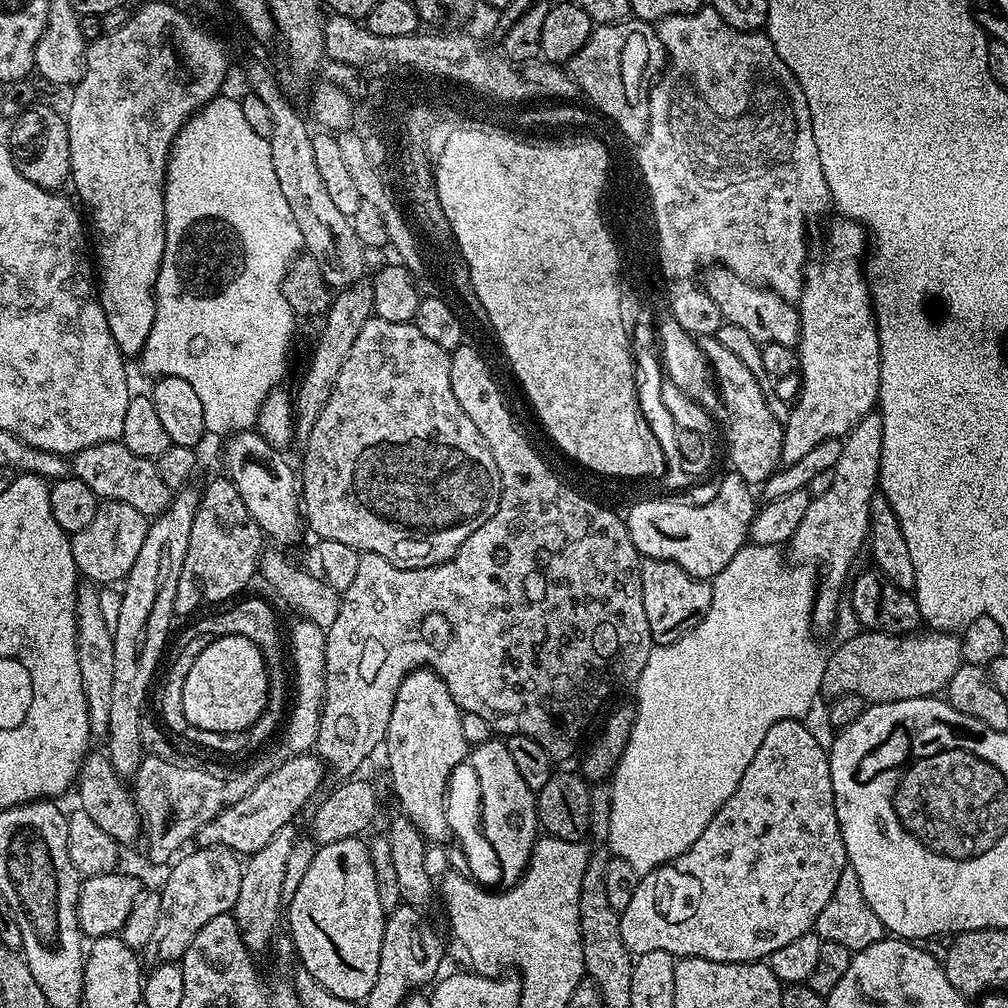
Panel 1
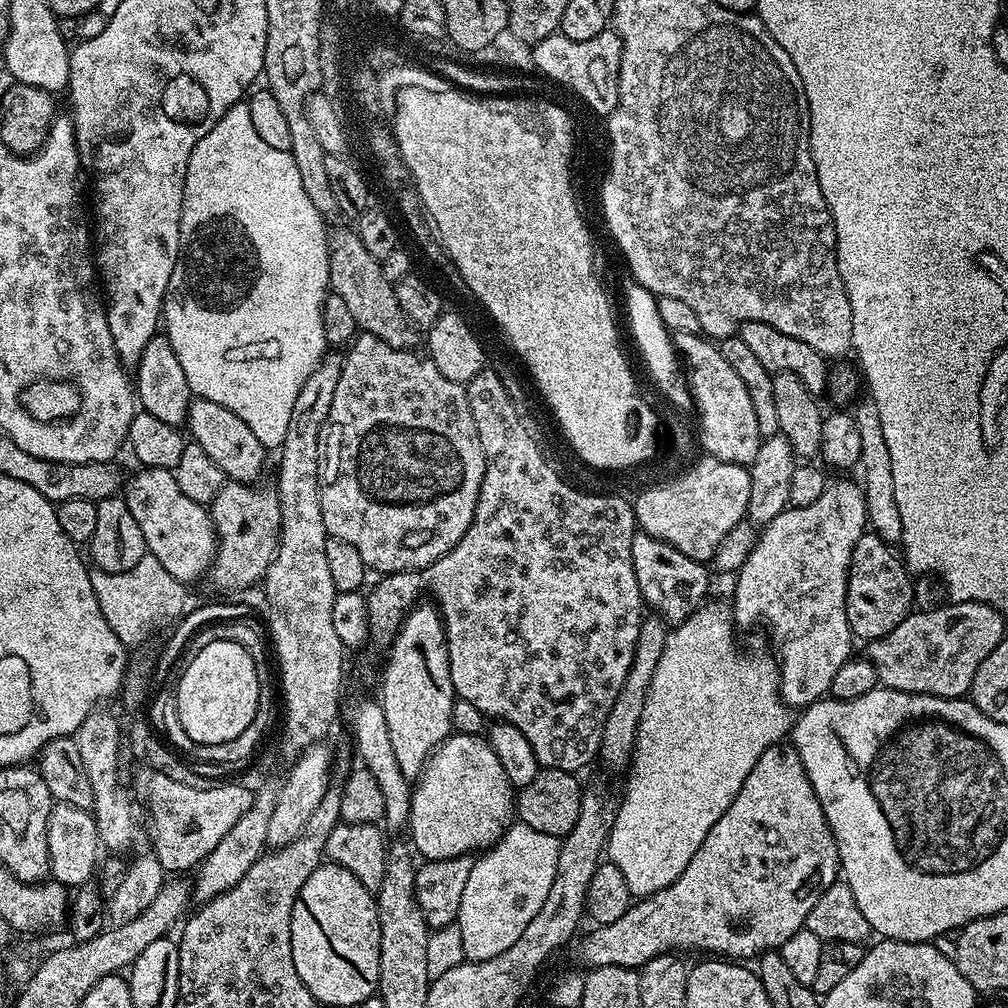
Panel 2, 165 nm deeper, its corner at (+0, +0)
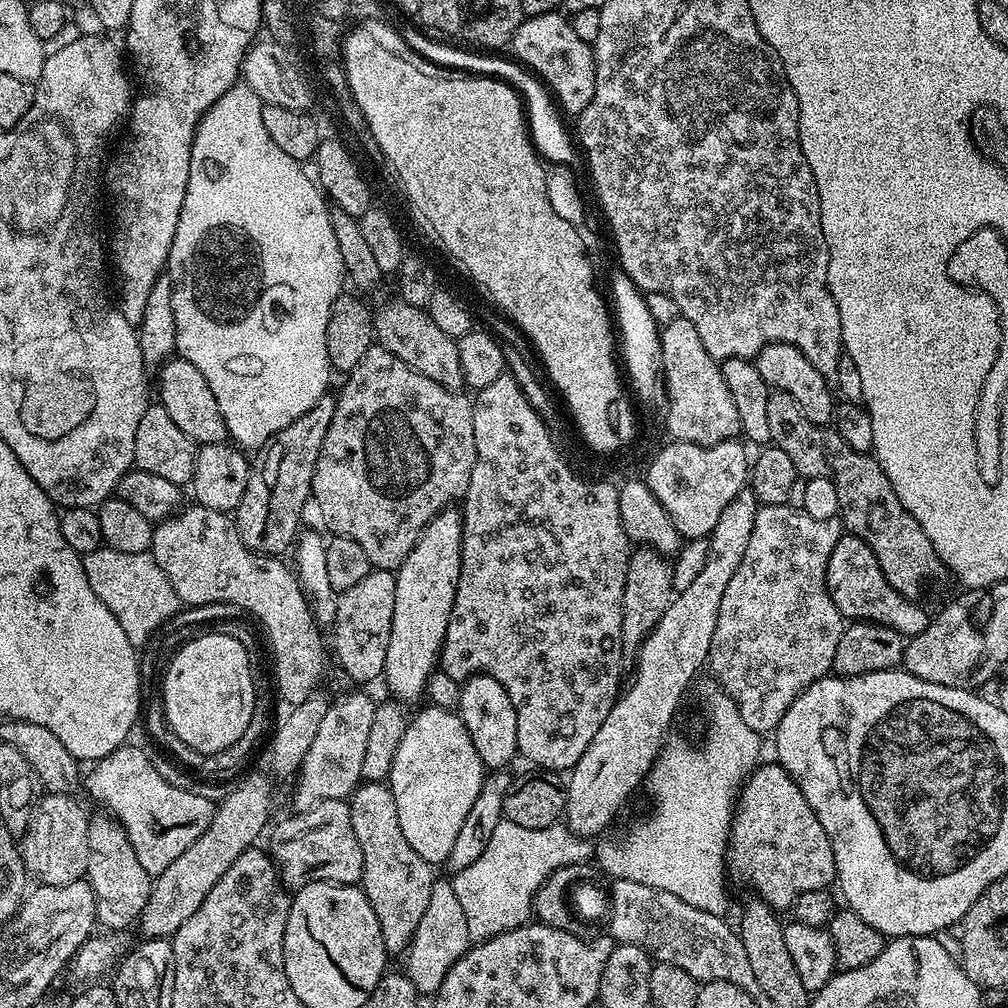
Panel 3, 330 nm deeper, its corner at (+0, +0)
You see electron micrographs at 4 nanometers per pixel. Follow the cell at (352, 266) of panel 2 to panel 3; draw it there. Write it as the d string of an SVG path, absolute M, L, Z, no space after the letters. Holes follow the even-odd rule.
M394 298L389 304L375 309L372 330L375 343L379 347L390 350L394 358L402 358L408 368L430 378L430 382L438 382L438 386L448 388L452 392L460 392L465 387L462 362L458 362L456 340L448 336L446 330L434 326L423 307L416 307L401 298Z

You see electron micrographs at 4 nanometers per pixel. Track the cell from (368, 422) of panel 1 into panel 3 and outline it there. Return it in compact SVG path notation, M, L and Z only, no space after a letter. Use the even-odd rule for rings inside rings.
M374 346L366 350L366 358L354 366L352 372L347 373L344 385L336 396L336 409L334 410L334 422L330 422L330 430L326 430L326 442L322 442L322 450L318 458L318 466L314 470L312 479L311 499L316 500L316 508L324 519L327 530L333 536L349 536L362 546L366 558L370 558L373 568L386 568L395 570L400 563L410 554L410 550L418 542L422 530L444 508L455 505L463 497L464 492L470 486L470 474L474 470L476 461L476 443L474 442L474 422L472 421L473 401L464 397L460 392L452 392L448 388L438 386L438 382L430 382L422 374L418 374L412 368L402 362L402 358L394 358L390 350Z

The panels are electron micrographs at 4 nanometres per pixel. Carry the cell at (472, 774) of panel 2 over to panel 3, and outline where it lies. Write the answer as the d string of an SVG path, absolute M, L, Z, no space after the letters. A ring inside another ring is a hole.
M424 706L416 717L408 720L386 783L394 794L394 806L398 806L398 822L402 825L406 842L410 842L410 847L422 854L427 864L439 866L447 861L450 849L458 839L458 829L462 827L466 814L470 814L470 806L474 806L478 790L482 790L485 775L484 764L478 758L478 750L474 750L474 742L470 742L470 734L459 714Z

